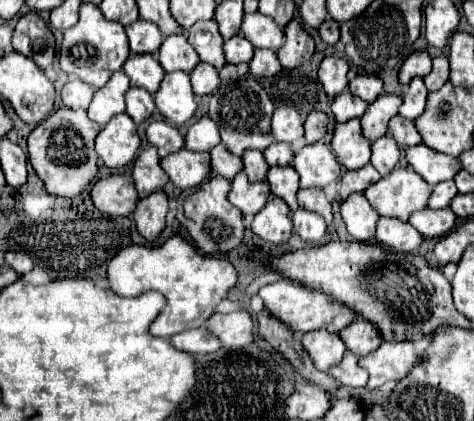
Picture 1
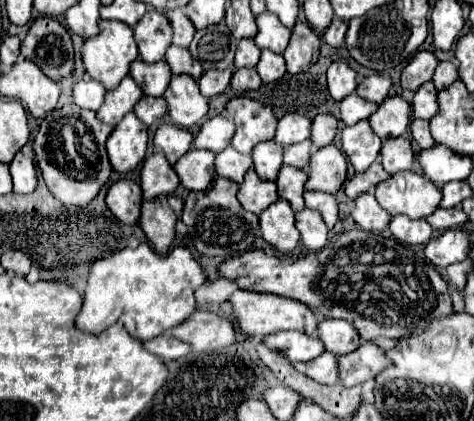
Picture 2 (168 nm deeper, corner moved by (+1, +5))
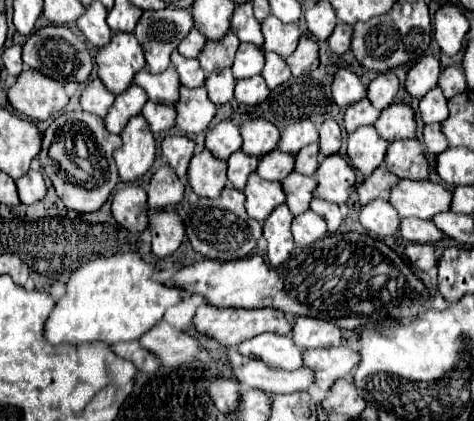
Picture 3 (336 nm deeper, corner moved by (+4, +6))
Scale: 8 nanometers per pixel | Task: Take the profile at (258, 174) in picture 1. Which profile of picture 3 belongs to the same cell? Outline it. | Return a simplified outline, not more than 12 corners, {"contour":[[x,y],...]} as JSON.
{"contour":[[272,149],[260,157],[256,173],[282,181],[292,171],[292,155]]}

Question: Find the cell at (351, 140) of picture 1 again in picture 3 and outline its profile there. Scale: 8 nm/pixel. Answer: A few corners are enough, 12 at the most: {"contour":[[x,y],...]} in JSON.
{"contour":[[374,127],[348,135],[348,157],[368,177],[382,165],[388,141]]}

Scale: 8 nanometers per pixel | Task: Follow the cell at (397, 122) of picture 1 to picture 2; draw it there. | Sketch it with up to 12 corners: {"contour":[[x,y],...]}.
{"contour":[[415,118],[411,122],[413,140],[425,150],[435,146],[429,122]]}

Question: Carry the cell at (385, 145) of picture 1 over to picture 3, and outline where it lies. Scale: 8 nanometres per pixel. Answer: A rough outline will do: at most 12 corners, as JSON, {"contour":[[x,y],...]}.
{"contour":[[416,139],[392,141],[384,167],[400,179],[428,179]]}

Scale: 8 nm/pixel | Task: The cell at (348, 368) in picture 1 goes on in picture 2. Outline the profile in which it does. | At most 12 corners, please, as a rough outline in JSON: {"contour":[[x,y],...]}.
{"contour":[[323,352],[295,370],[325,386],[339,384],[337,356]]}

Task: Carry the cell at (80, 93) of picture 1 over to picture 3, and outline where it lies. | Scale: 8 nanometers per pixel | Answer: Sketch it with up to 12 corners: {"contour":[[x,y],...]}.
{"contour":[[92,79],[80,95],[84,111],[104,117],[114,95]]}

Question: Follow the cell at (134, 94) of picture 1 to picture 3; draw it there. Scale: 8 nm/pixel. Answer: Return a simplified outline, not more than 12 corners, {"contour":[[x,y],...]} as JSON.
{"contour":[[148,101],[142,117],[152,133],[166,133],[174,127],[172,105]]}

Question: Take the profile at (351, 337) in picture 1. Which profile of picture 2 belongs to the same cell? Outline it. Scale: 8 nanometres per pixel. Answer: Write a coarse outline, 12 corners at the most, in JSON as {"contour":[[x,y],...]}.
{"contour":[[321,320],[317,338],[327,352],[349,354],[361,344],[343,320]]}

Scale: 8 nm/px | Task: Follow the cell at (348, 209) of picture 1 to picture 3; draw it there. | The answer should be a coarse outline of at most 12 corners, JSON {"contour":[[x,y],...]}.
{"contour":[[386,199],[360,209],[360,223],[386,237],[398,231],[400,217]]}

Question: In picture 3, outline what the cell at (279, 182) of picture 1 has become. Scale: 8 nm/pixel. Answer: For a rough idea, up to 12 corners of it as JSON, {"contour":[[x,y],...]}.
{"contour":[[292,171],[282,189],[292,215],[308,209],[316,179]]}

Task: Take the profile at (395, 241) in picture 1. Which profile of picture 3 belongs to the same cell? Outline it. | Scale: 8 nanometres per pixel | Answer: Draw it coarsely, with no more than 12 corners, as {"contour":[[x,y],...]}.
{"contour":[[402,219],[400,237],[410,243],[438,243],[432,221]]}

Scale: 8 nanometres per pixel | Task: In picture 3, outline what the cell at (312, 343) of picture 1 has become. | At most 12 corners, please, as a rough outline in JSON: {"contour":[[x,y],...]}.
{"contour":[[272,331],[240,343],[246,357],[300,369],[304,351]]}

